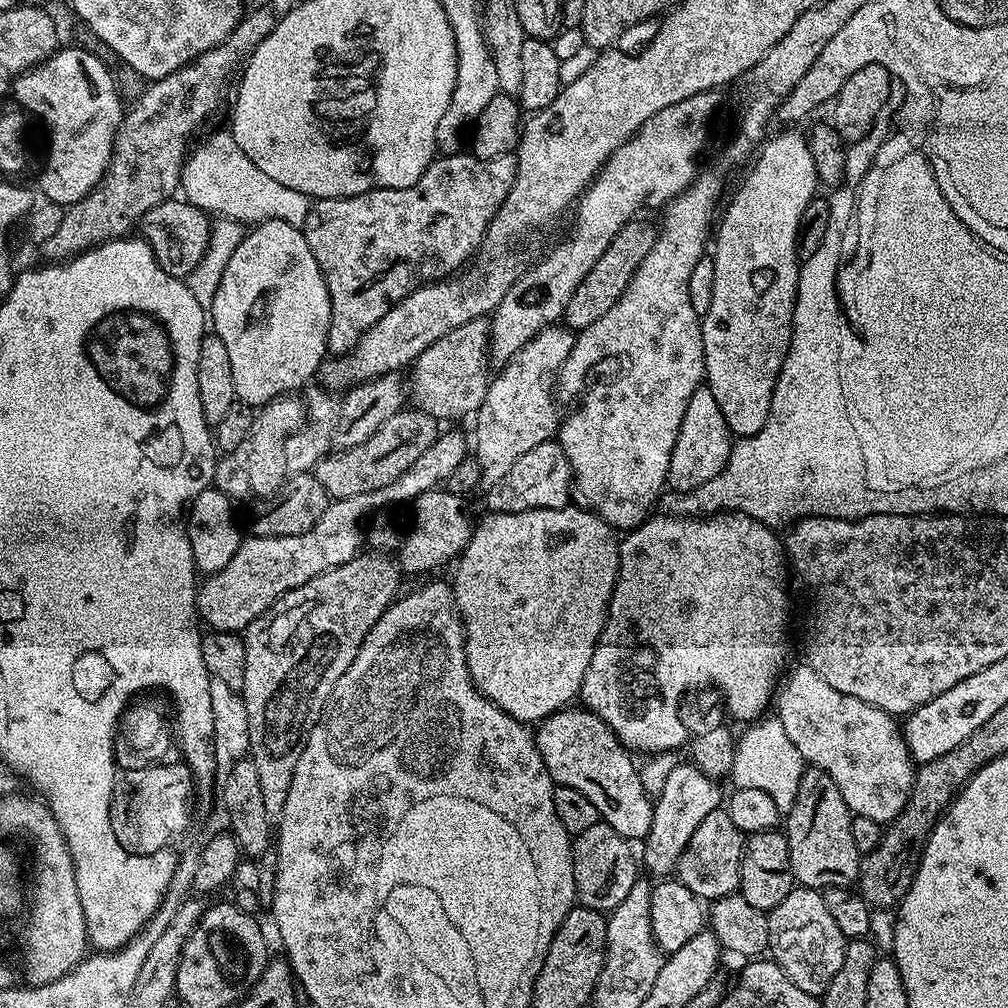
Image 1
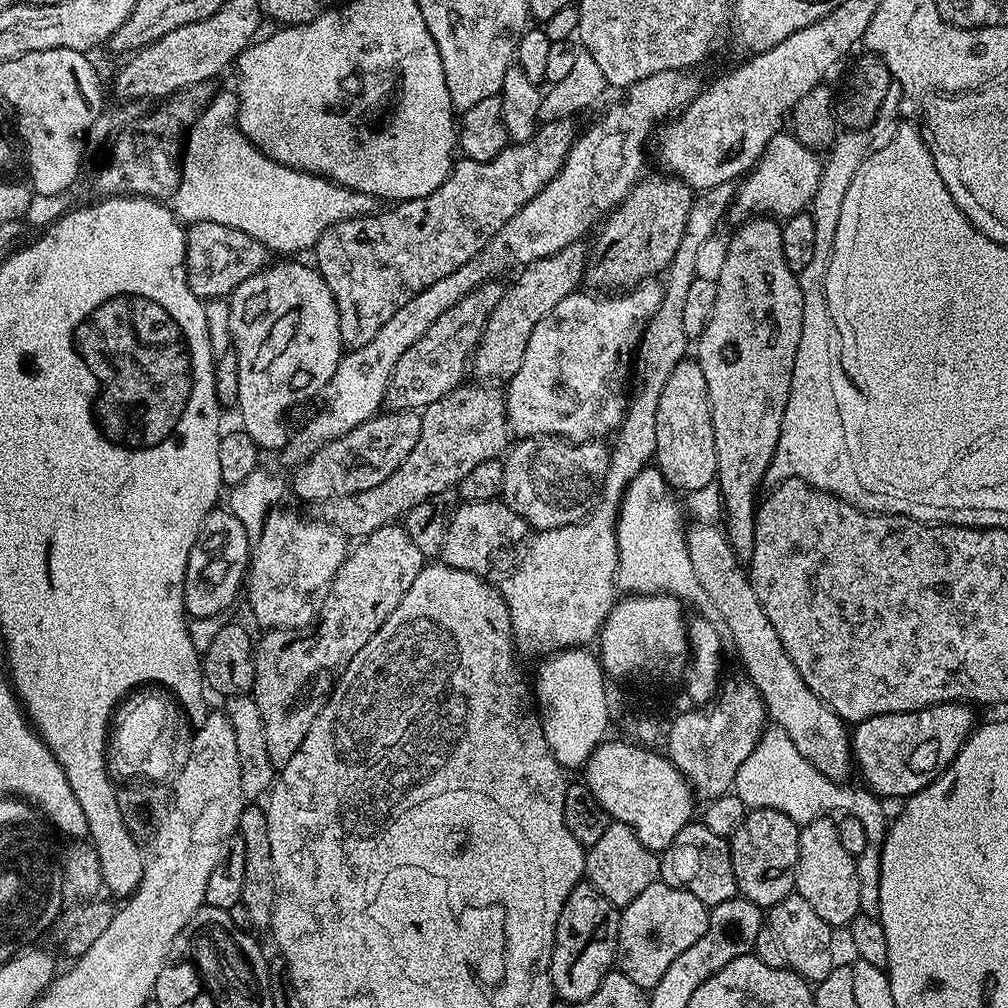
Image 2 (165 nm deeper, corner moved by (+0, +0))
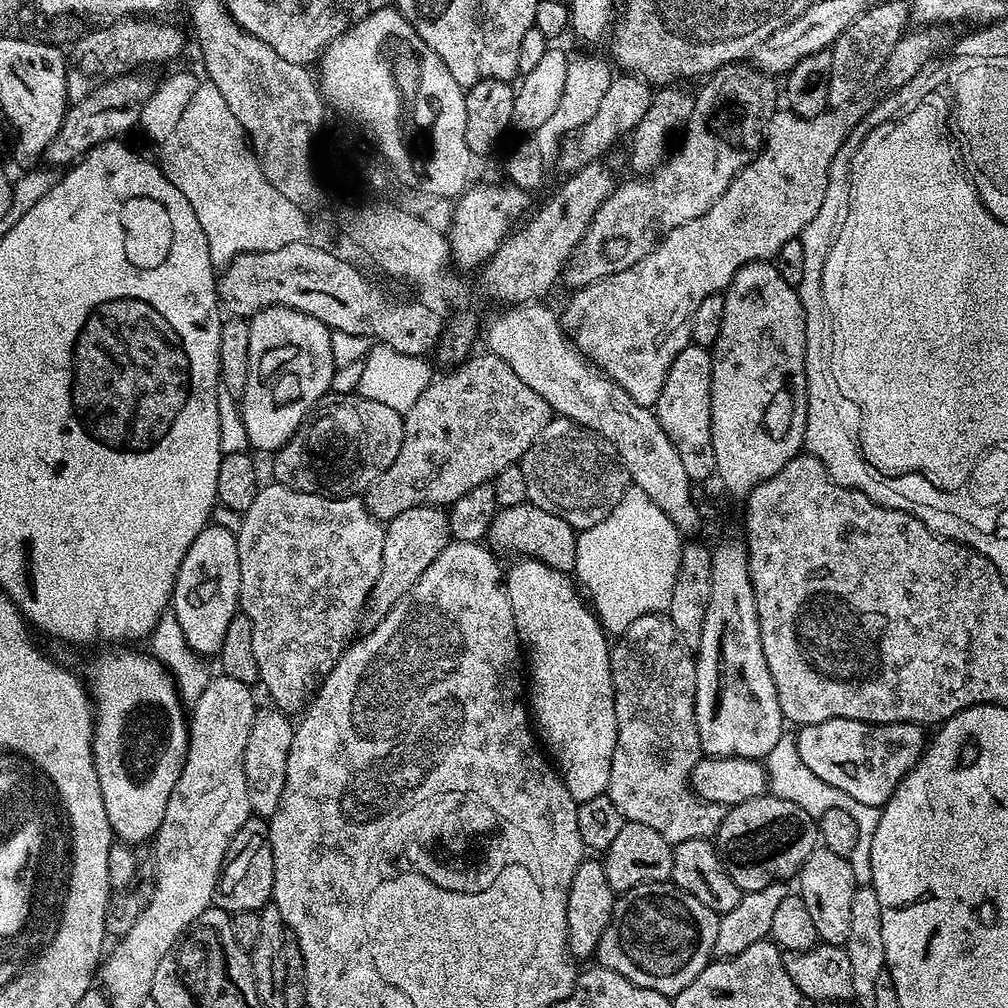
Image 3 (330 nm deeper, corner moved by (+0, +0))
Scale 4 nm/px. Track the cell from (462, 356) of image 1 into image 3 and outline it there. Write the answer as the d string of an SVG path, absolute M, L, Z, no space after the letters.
M744 62L725 64L703 81L704 89L695 93L694 110L682 128L684 141L680 144L680 152L673 151L647 178L632 178L636 180L617 183L613 187L602 206L598 206L586 234L578 246L574 246L570 258L564 263L562 284L568 290L585 288L587 284L605 280L610 274L618 274L618 270L626 270L634 266L634 262L646 258L646 254L650 254L670 230L706 214L706 210L710 210L710 206L726 191L730 182L764 147L766 125L778 110L777 81L755 67L747 68L746 65Z

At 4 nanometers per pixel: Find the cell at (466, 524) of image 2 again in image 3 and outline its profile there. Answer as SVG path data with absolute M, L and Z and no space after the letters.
M525 502L518 506L500 508L492 520L492 525L488 528L486 540L497 553L513 552L516 558L537 560L548 568L572 574L576 570L577 535L577 529L562 522L562 518Z

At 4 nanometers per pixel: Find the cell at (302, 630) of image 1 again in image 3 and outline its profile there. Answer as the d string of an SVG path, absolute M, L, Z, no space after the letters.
M425 506L402 510L393 520L387 521L384 529L384 545L382 546L382 570L370 590L368 599L370 608L376 611L377 617L382 617L396 605L422 578L422 570L442 554L442 550L450 542L448 535L448 514L443 507Z

